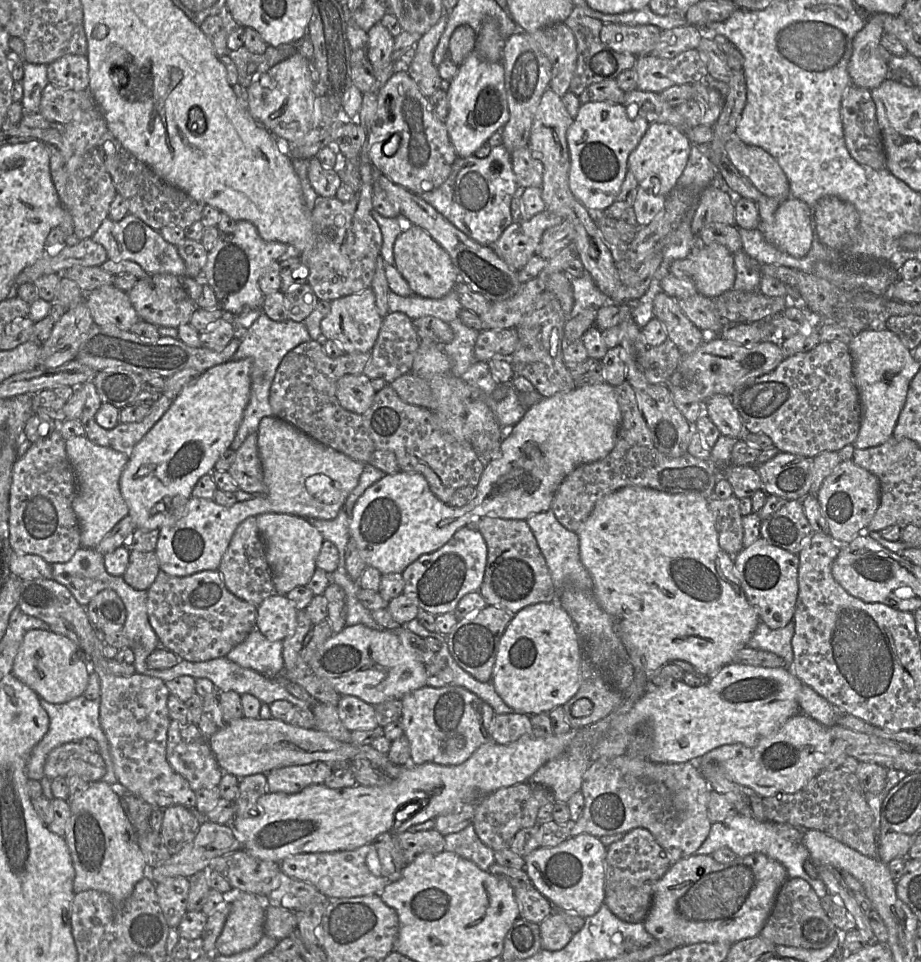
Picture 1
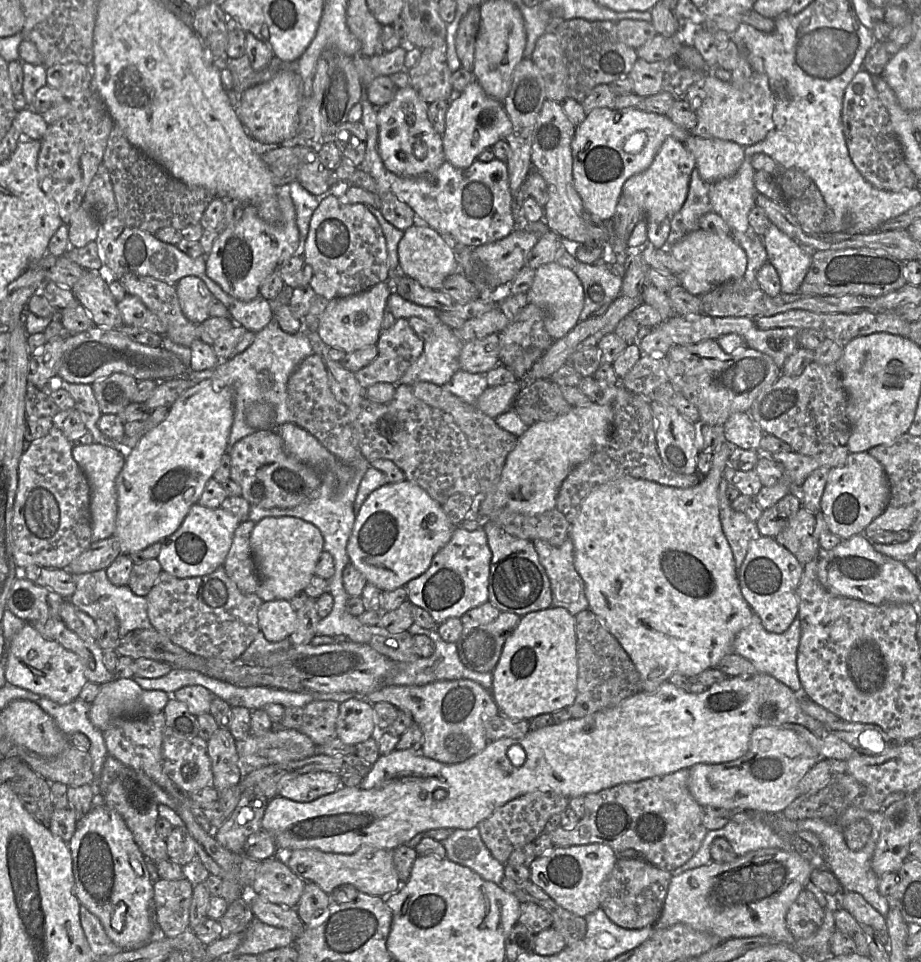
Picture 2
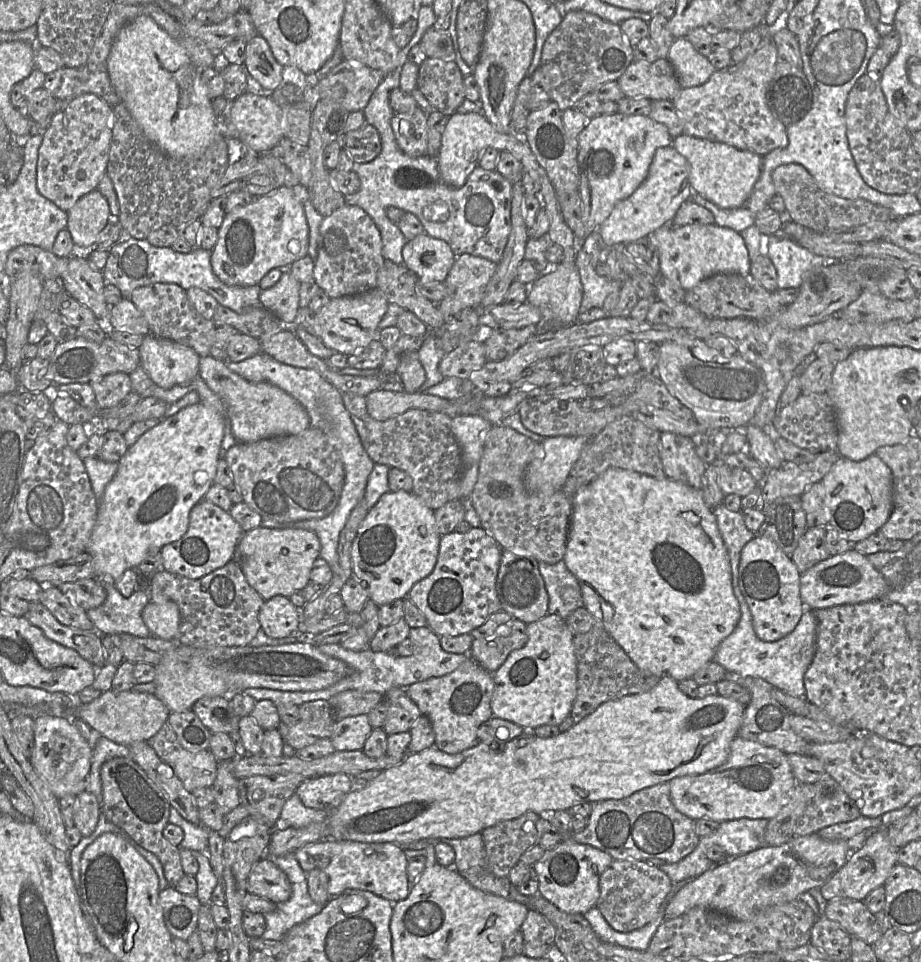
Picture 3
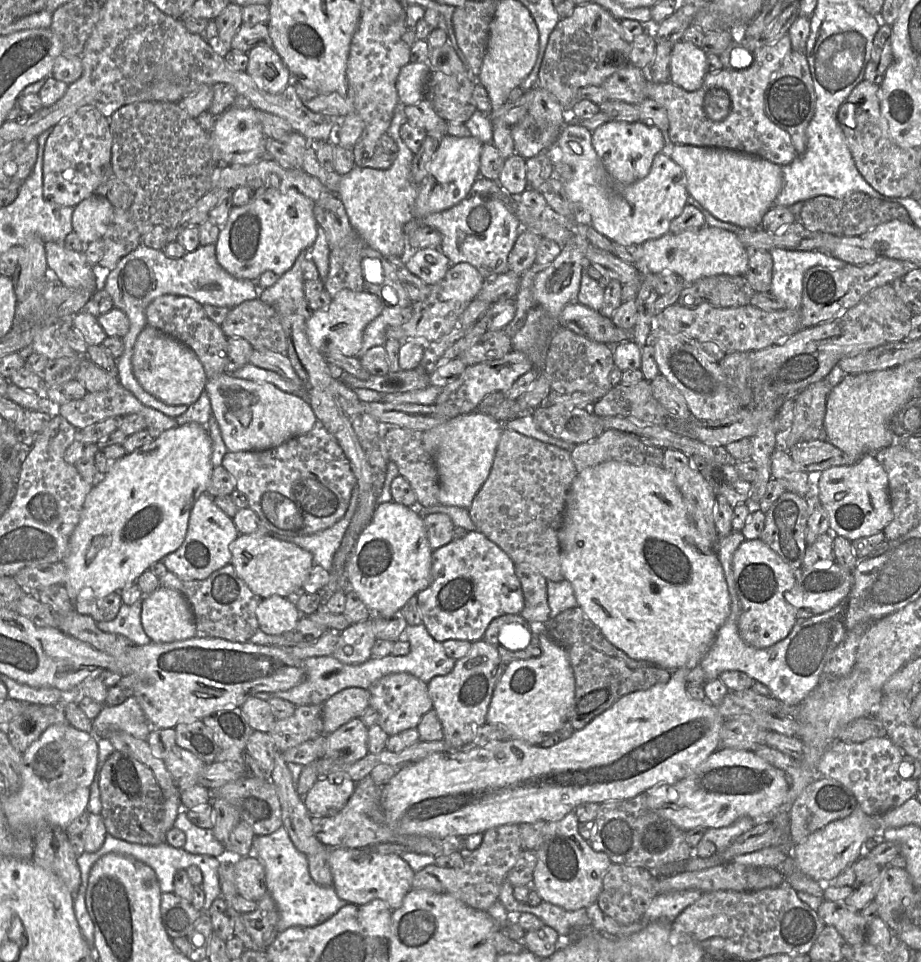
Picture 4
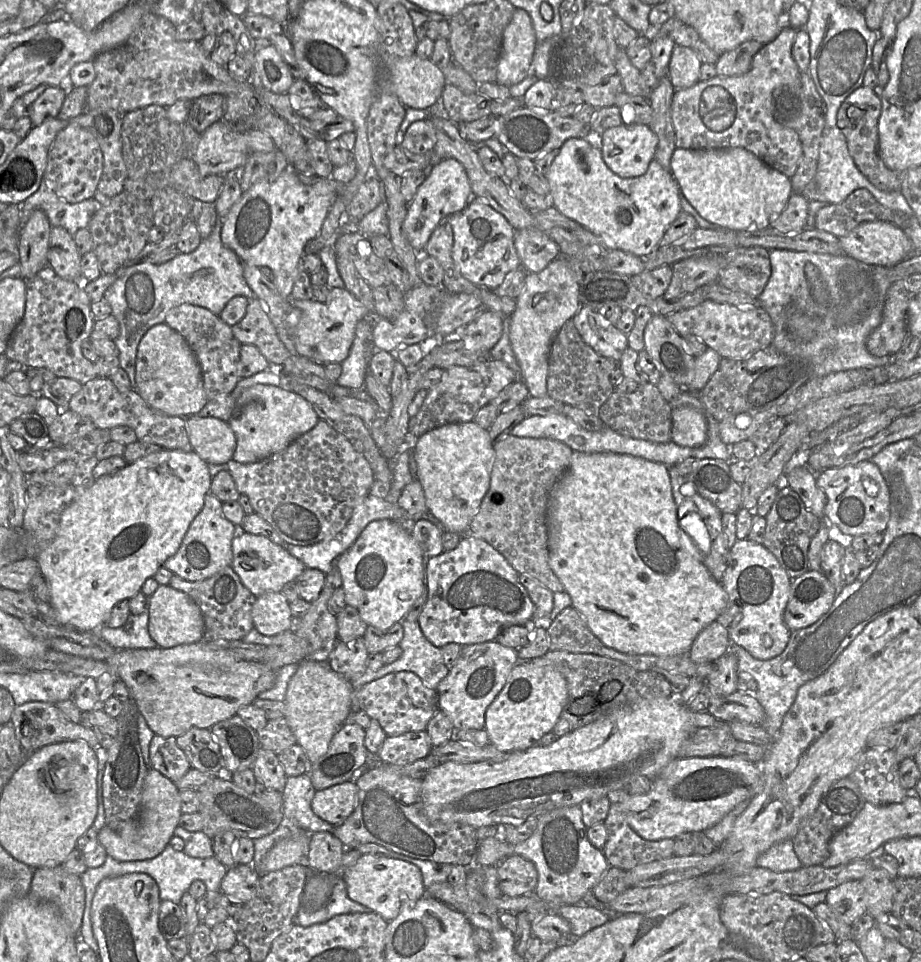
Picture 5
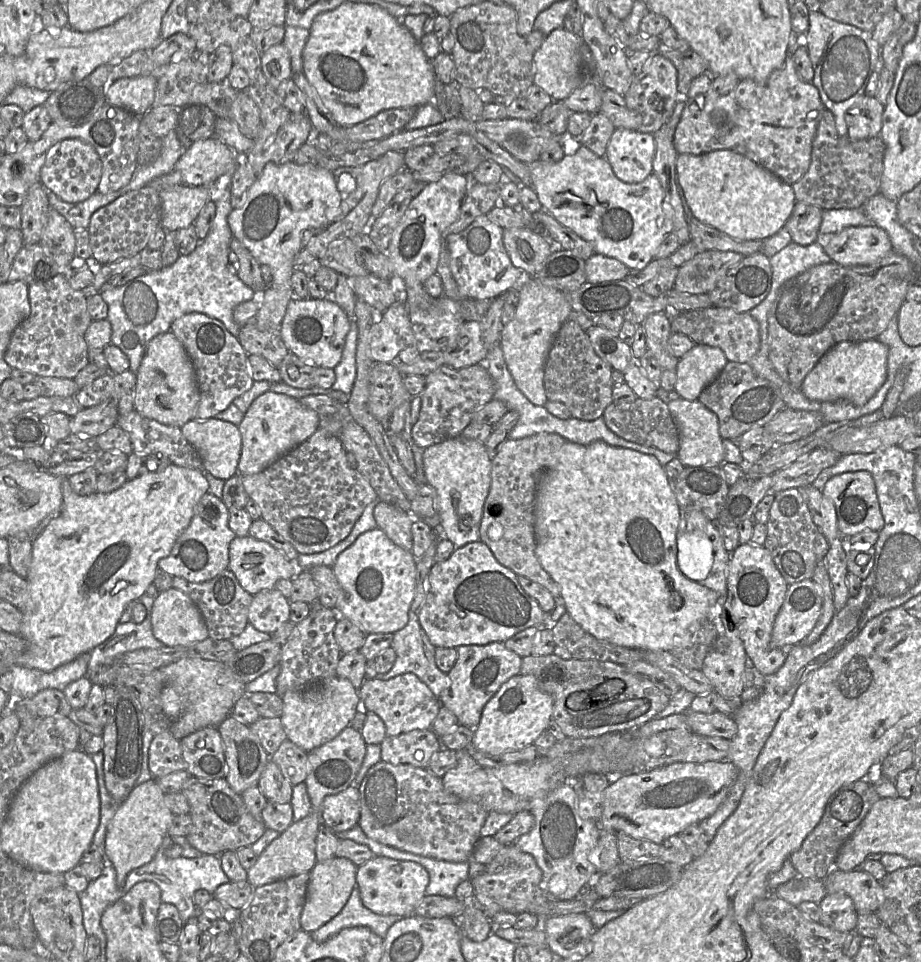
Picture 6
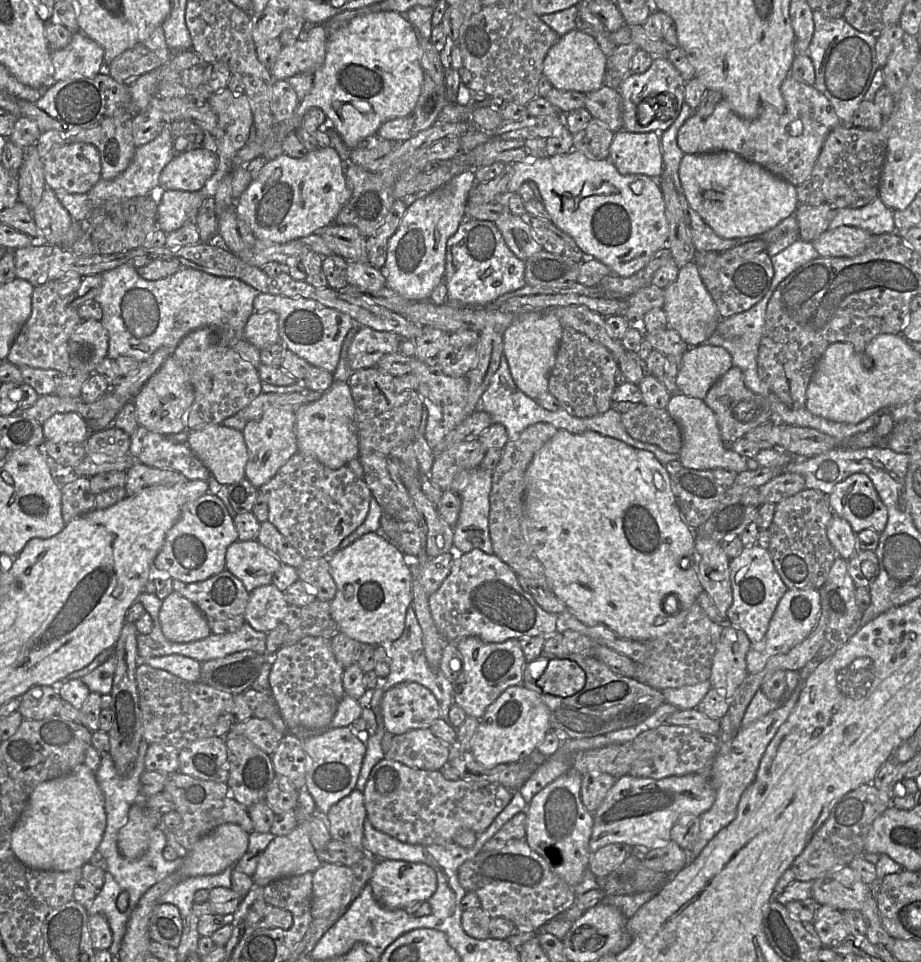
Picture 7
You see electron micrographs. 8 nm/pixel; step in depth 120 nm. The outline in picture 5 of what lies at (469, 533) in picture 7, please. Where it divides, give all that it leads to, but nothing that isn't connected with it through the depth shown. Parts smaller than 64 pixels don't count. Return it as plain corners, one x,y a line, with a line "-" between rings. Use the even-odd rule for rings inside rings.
474,420
438,427
418,438
414,448
414,459
416,461
416,479
423,487
429,512
442,522
444,531
463,536
470,529
470,523
477,514
490,486
495,451
489,430
483,429

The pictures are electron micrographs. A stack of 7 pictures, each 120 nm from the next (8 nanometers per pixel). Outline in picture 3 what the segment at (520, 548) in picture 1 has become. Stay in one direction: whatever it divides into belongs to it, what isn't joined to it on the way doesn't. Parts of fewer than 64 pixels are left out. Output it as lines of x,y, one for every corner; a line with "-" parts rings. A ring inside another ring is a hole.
503,550
496,579
496,592
501,608
513,618
530,624
549,615
549,596
544,579
540,573
538,561
509,550

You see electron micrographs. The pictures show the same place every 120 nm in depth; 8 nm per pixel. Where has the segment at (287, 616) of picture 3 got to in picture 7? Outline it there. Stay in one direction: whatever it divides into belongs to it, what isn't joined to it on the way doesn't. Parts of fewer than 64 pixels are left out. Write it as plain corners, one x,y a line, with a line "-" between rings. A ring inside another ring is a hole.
274,584
259,586
249,593
245,621
256,631
267,634
282,623
288,605
284,592

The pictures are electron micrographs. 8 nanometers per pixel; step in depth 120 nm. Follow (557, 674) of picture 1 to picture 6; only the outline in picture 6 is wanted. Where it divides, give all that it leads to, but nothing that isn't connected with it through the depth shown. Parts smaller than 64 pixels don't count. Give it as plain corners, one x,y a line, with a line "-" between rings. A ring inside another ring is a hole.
533,675
512,676
486,703
481,719
474,729
472,747
489,755
521,750
533,745
552,719
553,698
540,689

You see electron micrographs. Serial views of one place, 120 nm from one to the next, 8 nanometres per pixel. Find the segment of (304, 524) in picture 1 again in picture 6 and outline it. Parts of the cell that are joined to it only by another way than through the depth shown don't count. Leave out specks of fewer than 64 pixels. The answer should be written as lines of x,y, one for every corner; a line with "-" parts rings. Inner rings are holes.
250,535
236,536
229,546
228,569
233,572
241,587
252,596
264,589
271,589
280,579
294,579
301,572
295,561
287,559
268,542
255,539

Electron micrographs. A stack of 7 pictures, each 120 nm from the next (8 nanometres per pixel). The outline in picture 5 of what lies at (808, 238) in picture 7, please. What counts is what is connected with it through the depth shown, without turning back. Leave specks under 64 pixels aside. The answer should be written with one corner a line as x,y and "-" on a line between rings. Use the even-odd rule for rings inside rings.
792,193
785,209
771,223
770,228
784,234
805,230
809,201
800,194

